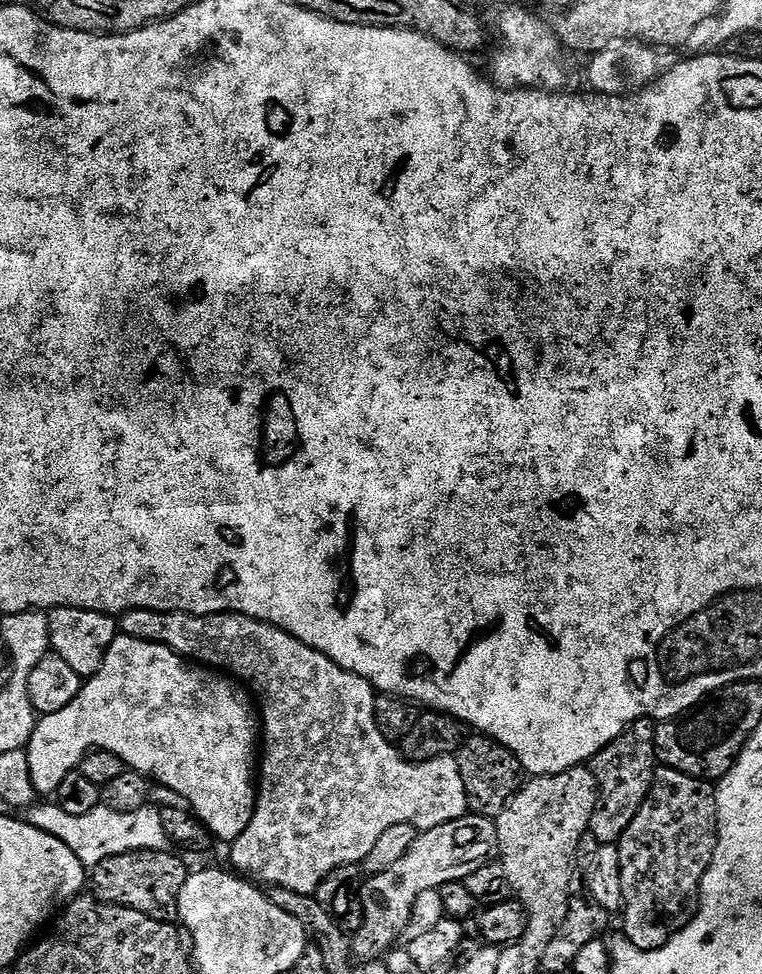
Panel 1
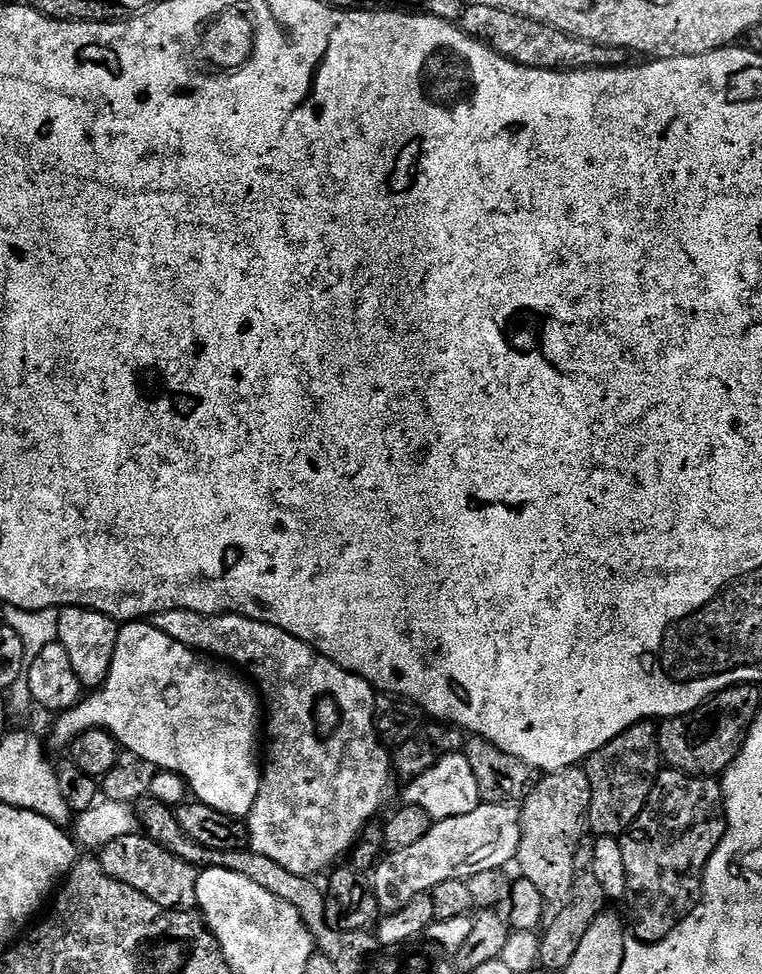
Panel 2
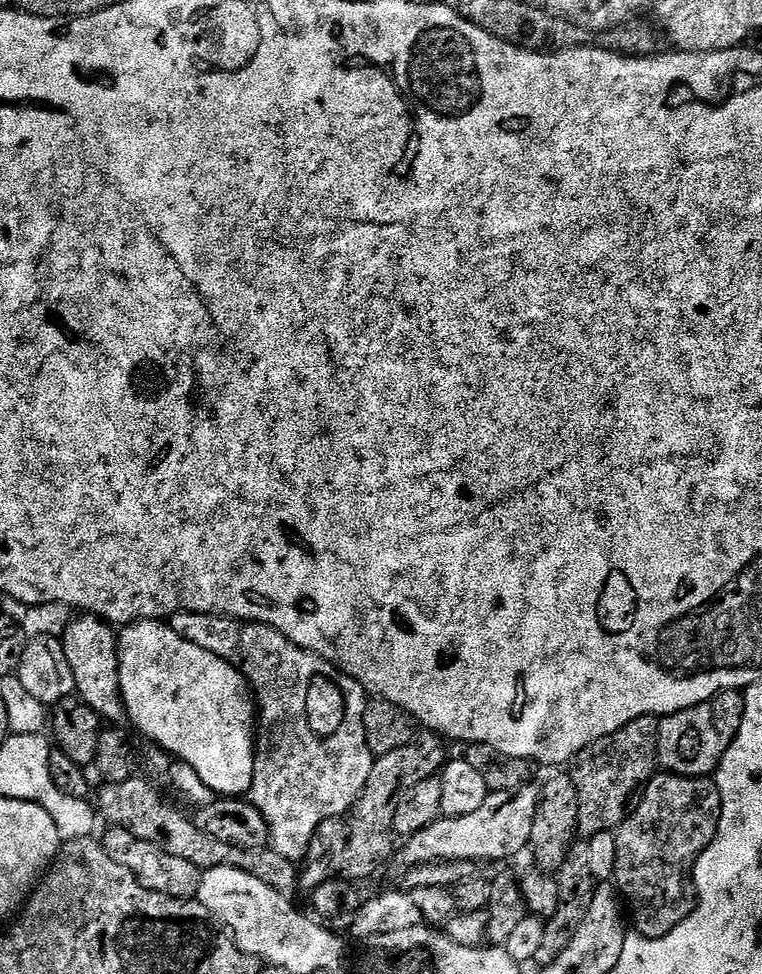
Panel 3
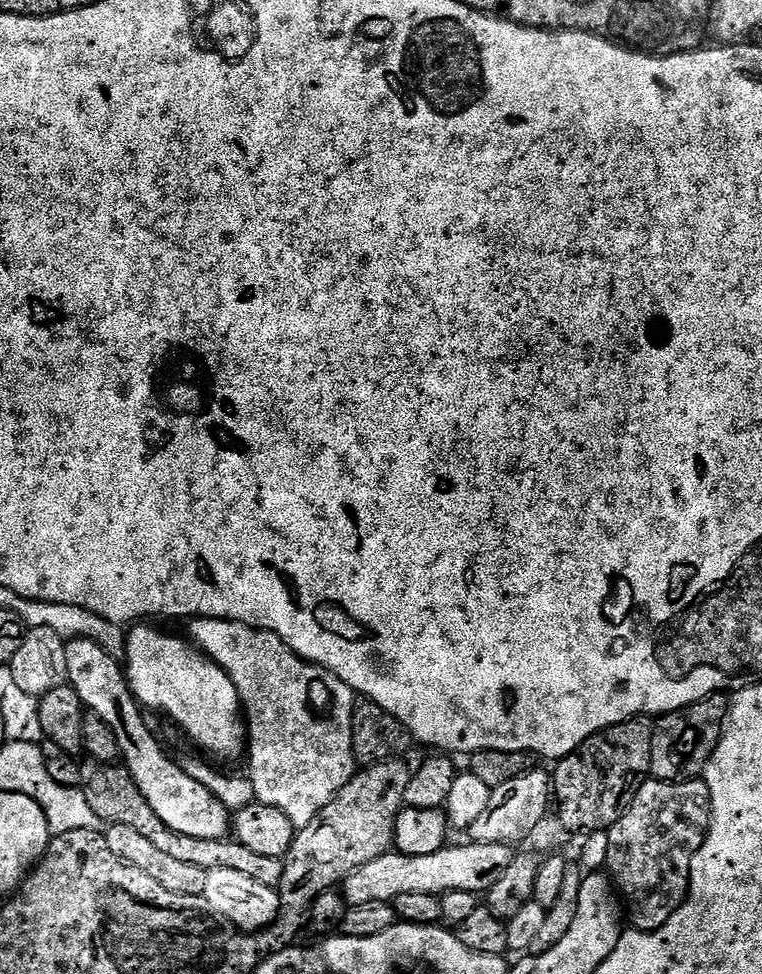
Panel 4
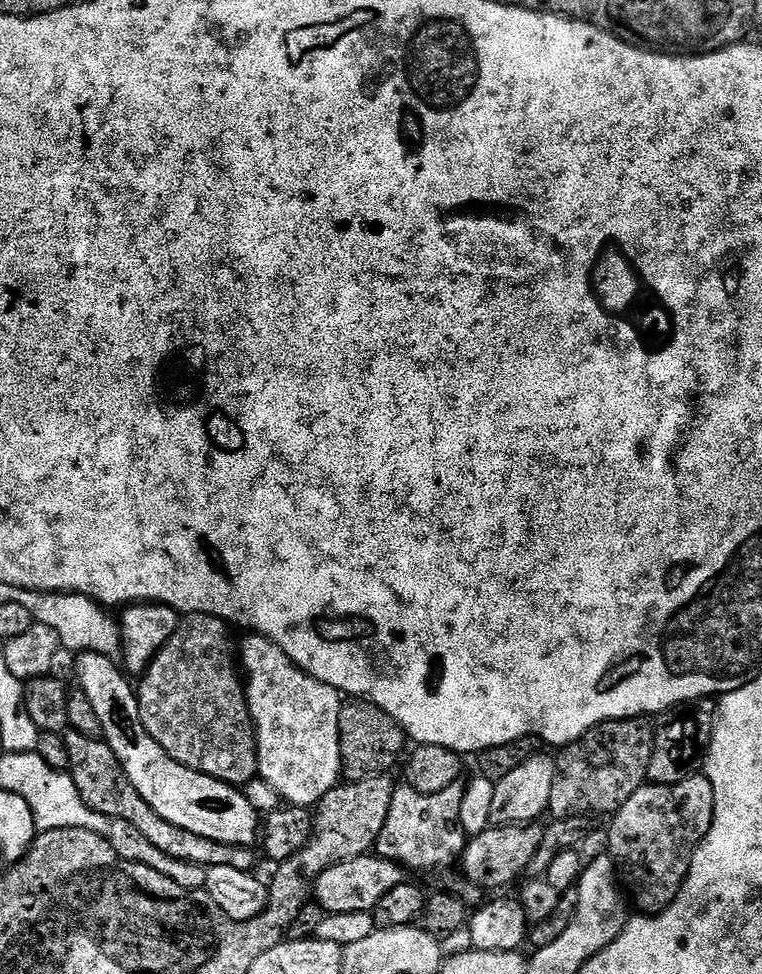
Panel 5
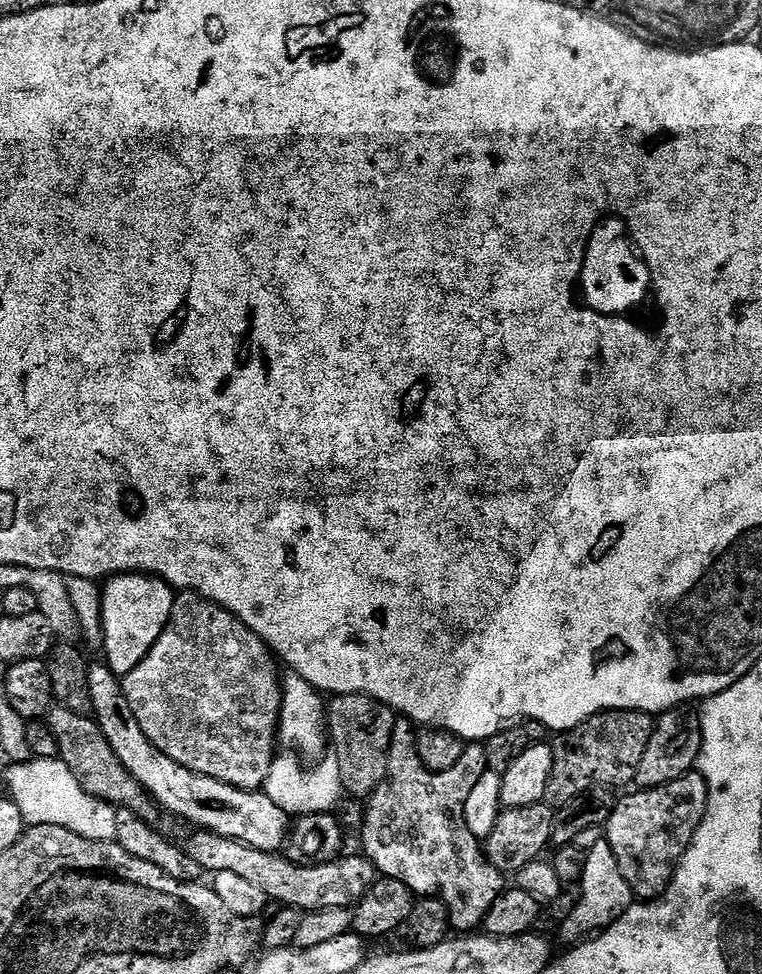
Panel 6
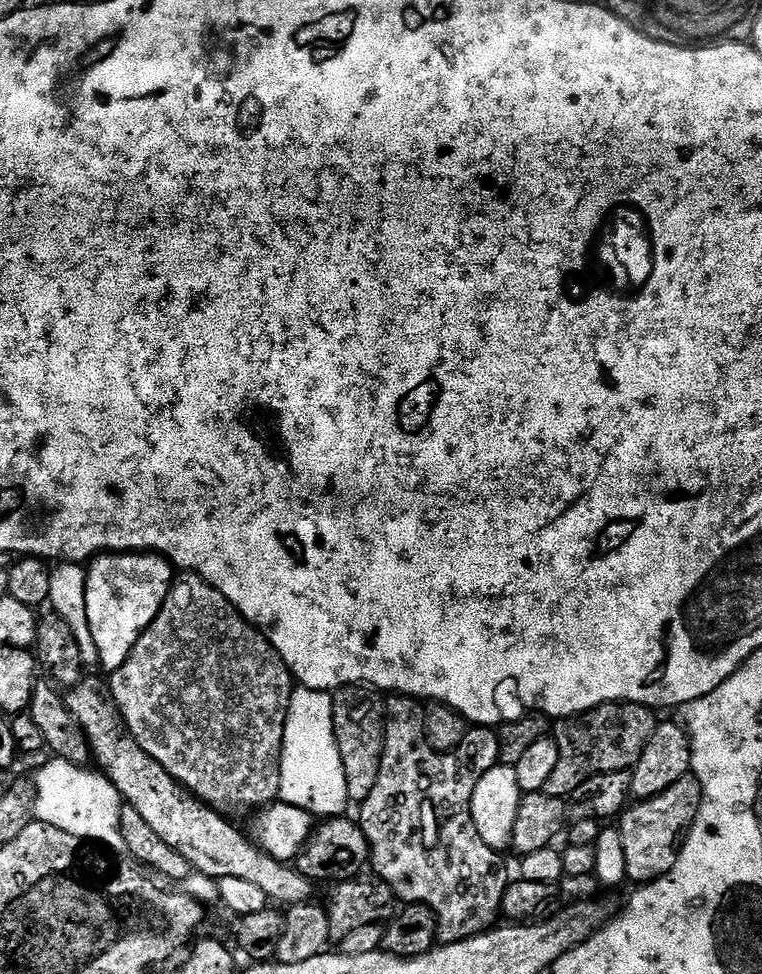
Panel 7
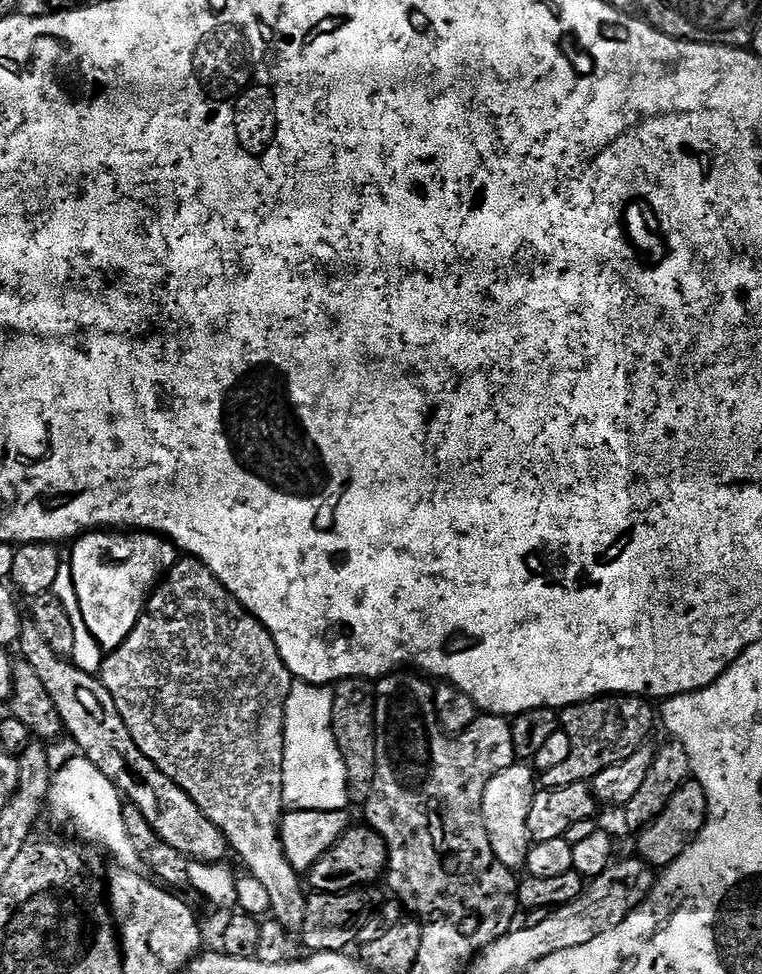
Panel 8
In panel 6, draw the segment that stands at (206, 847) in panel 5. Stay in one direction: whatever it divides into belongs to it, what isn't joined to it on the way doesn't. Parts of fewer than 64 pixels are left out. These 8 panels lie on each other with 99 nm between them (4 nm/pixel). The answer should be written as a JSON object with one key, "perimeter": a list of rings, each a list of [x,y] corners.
{"perimeter":[[[56,706],[48,713],[46,723],[50,734],[54,734],[54,742],[58,742],[59,759],[63,760],[65,766],[74,774],[74,778],[78,778],[86,794],[105,800],[107,804],[128,808],[147,824],[156,826],[161,823],[159,820],[162,812],[156,801],[124,769],[118,754],[110,746],[106,734],[102,734],[100,725],[91,715]]]}

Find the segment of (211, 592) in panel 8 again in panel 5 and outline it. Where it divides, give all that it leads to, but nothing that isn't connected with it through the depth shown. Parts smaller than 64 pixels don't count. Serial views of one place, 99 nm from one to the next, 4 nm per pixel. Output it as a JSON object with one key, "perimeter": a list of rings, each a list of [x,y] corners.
{"perimeter":[[[193,612],[181,619],[178,630],[174,630],[170,642],[166,642],[166,646],[162,646],[162,650],[153,658],[152,663],[149,664],[148,671],[139,677],[138,699],[140,701],[140,717],[142,718],[142,726],[150,734],[150,738],[154,738],[154,742],[158,742],[158,746],[162,746],[162,750],[166,750],[166,754],[170,754],[170,758],[174,758],[180,764],[184,764],[196,772],[213,776],[227,784],[246,786],[251,780],[257,779],[260,770],[258,754],[256,753],[256,728],[252,724],[252,715],[248,709],[246,684],[242,679],[241,669],[238,667],[238,656],[234,651],[234,644],[228,641],[228,628],[229,625],[225,621],[219,620],[218,617],[211,616],[205,612]]]}

